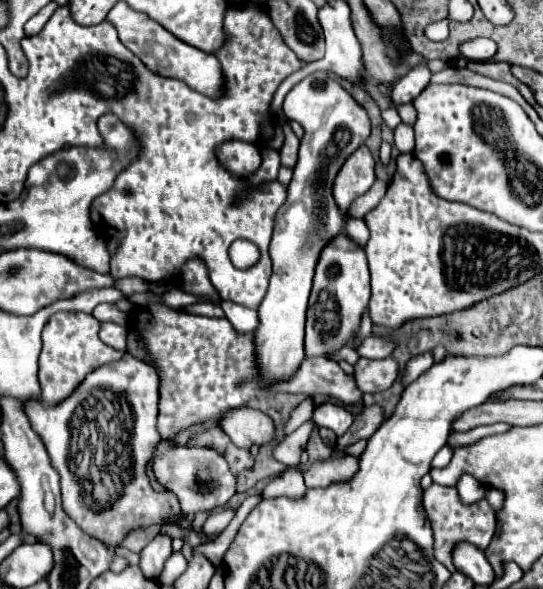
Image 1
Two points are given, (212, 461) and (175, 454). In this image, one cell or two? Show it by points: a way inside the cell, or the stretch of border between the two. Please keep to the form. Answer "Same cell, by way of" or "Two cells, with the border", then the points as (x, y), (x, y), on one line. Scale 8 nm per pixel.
Same cell, by way of (194, 455)

